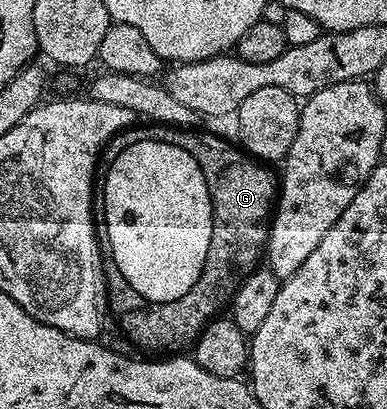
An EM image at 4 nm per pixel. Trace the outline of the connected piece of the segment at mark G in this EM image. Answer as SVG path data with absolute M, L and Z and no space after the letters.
M137 124L113 135L101 151L100 161L108 164L136 142L169 142L188 152L199 164L209 189L213 209L211 248L207 248L207 260L199 280L179 300L148 302L139 292L127 284L123 272L112 256L102 257L101 267L105 273L105 296L110 315L121 317L121 330L149 356L177 356L188 351L196 343L206 326L218 317L221 302L228 303L246 278L258 269L260 260L269 244L269 227L279 197L279 182L266 163L256 159L240 145L228 142L217 134L200 134L197 128L178 128L164 124Z

